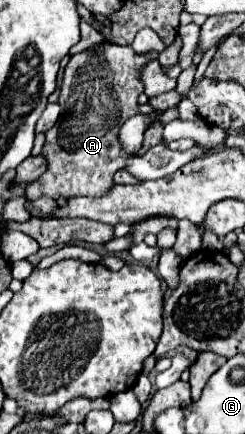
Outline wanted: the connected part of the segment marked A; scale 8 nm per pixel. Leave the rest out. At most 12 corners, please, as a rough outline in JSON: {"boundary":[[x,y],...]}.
{"boundary":[[100,43],[64,69],[46,131],[44,195],[100,197],[124,167],[116,133],[138,113],[158,53]]}

